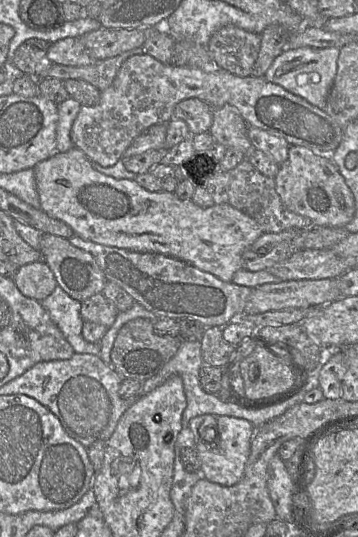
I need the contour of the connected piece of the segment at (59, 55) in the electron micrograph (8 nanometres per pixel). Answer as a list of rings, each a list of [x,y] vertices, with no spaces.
[[[68,37],[54,42],[50,44],[46,54],[53,64],[86,66],[95,62],[80,38]]]

